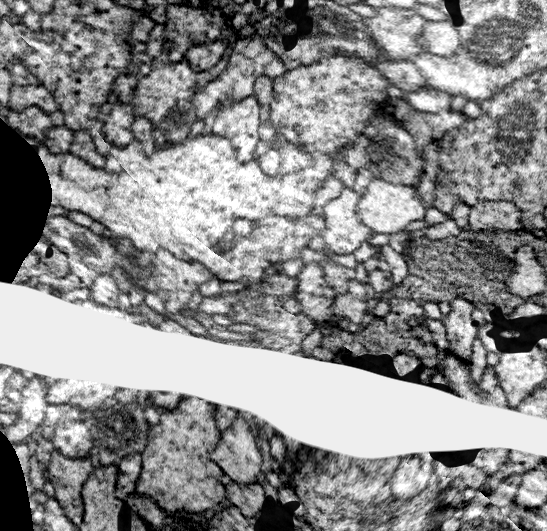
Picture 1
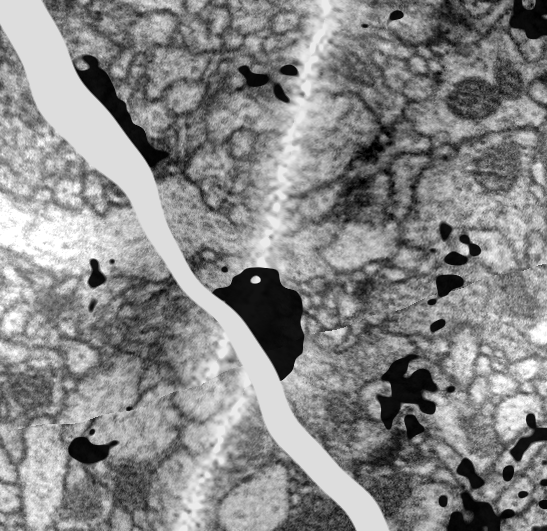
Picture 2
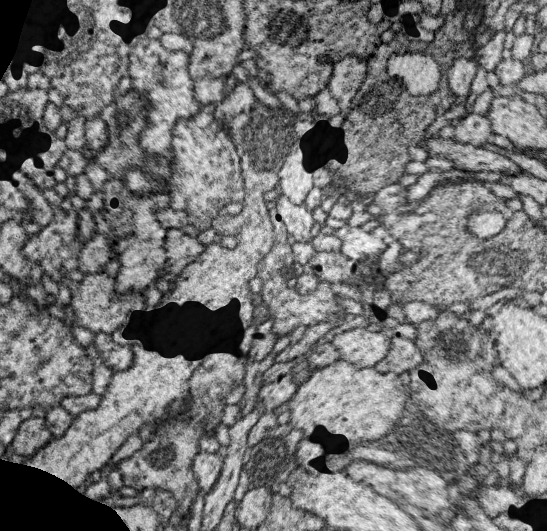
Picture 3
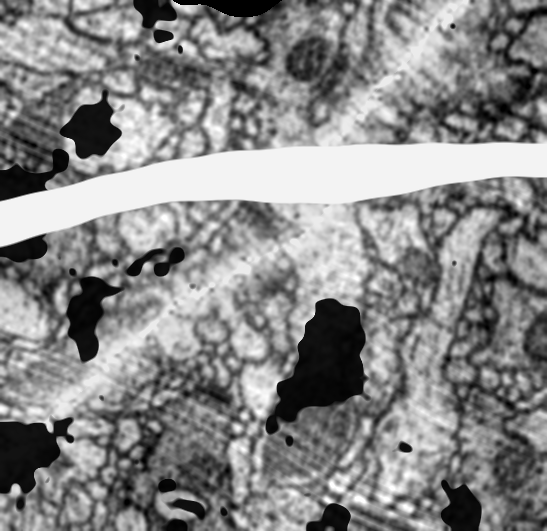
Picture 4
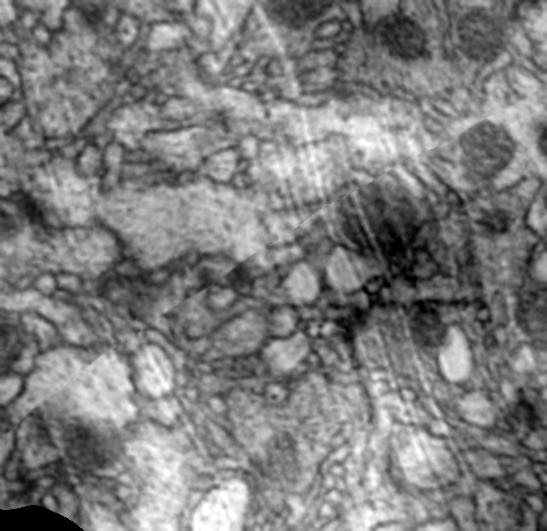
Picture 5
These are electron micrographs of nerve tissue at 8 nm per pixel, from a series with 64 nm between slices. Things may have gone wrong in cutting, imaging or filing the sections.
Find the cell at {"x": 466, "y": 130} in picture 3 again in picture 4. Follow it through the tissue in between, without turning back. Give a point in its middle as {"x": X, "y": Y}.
{"x": 128, "y": 434}

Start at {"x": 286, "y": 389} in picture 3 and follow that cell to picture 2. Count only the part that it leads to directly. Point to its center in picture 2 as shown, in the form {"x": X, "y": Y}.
{"x": 79, "y": 358}

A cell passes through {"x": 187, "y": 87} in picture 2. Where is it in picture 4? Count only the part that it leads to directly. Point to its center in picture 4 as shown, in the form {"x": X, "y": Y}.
{"x": 441, "y": 222}

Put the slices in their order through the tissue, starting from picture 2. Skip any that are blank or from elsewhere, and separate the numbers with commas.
2, 1, 3, 5, 4

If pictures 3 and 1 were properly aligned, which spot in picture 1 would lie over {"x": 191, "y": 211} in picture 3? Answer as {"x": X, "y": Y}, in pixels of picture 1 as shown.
{"x": 276, "y": 104}

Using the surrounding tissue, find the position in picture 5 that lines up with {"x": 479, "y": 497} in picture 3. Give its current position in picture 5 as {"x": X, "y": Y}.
{"x": 64, "y": 480}

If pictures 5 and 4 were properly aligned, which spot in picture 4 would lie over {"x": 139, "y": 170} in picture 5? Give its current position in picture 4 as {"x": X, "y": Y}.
{"x": 379, "y": 214}

